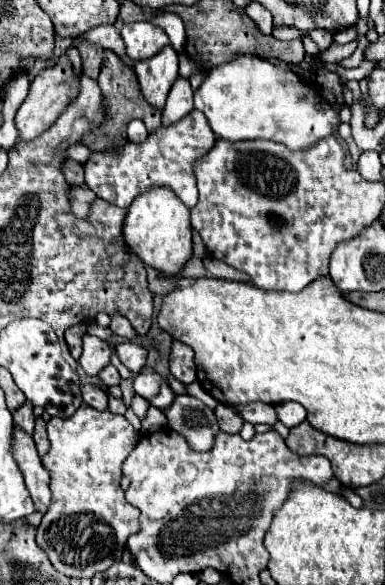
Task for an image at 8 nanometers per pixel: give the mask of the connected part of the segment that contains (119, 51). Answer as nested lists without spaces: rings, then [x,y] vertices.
[[[104,25],[104,27],[96,27],[96,29],[90,29],[86,35],[82,35],[80,39],[76,37],[74,39],[74,47],[82,41],[82,39],[88,39],[88,41],[92,41],[92,43],[96,43],[96,45],[102,45],[104,49],[110,49],[110,51],[114,51],[120,59],[124,59],[130,67],[134,65],[134,61],[132,59],[128,59],[128,55],[126,55],[126,49],[124,49],[124,41],[122,41],[122,37],[120,37],[120,33],[116,31],[116,27],[114,25]]]

